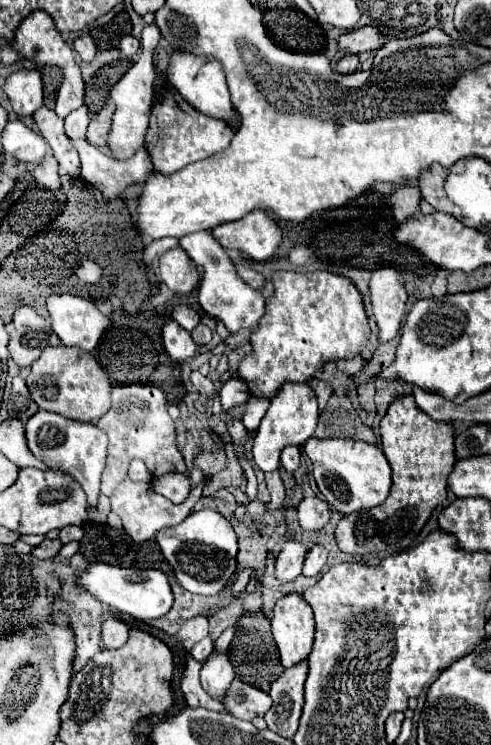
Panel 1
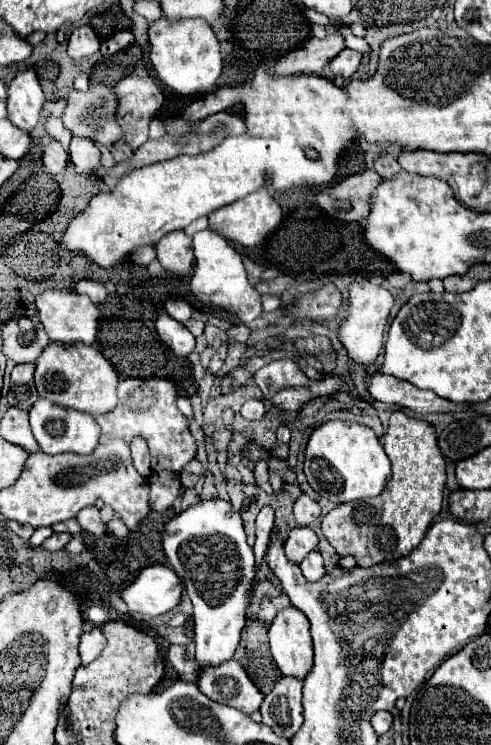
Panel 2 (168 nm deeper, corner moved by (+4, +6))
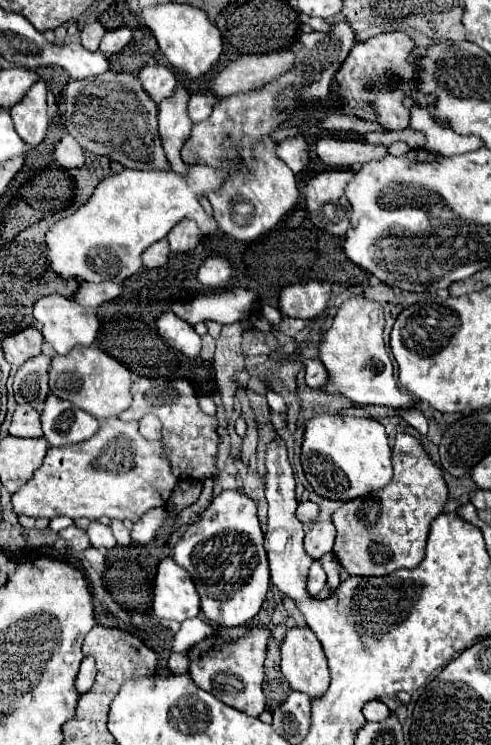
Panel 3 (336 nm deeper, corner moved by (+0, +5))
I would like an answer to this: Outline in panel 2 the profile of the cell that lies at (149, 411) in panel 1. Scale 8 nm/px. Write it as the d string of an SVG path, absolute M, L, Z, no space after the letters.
M124 379L118 385L118 405L114 411L100 415L96 421L102 427L100 441L112 437L122 437L132 441L132 437L142 435L148 441L154 471L182 471L196 455L196 439L190 433L188 419L176 407L176 387L168 379Z

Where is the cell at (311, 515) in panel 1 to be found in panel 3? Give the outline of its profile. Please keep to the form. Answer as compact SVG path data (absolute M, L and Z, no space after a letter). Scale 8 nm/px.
M302 502L300 506L298 506L298 510L296 510L296 518L302 522L302 524L310 524L310 522L314 522L316 518L318 518L318 514L320 514L320 508L318 508L318 504L314 504L314 502Z

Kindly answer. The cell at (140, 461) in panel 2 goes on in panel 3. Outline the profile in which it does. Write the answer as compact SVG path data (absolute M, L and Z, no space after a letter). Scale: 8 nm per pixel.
M146 414L146 418L142 418L142 422L140 422L140 434L148 442L160 440L160 422L158 422L158 418L154 418L154 414Z

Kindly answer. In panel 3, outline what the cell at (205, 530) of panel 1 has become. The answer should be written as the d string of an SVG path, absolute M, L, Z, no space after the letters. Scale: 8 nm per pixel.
M224 490L220 496L216 496L212 504L202 512L202 516L182 534L174 548L174 560L182 568L186 568L186 572L194 580L200 594L200 608L206 620L216 622L220 628L238 628L250 622L260 612L270 586L268 560L262 542L264 536L256 518L256 504L238 490Z

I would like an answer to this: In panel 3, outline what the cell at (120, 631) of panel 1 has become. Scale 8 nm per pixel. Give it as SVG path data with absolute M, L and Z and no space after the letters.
M86 656L82 660L82 666L80 666L80 672L78 672L78 678L76 678L76 688L78 692L86 692L90 690L90 684L94 684L94 678L96 678L96 660Z

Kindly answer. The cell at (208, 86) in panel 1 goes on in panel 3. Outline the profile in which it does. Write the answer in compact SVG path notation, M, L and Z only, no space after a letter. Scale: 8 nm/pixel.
M168 2L168 4L162 4L162 6L146 8L142 12L142 16L146 20L146 26L152 30L154 38L158 42L158 48L162 50L164 60L172 68L176 68L182 76L186 76L188 80L196 80L196 78L204 76L220 60L222 50L224 50L222 34L208 20L208 16L206 16L204 10L194 8L190 4Z

